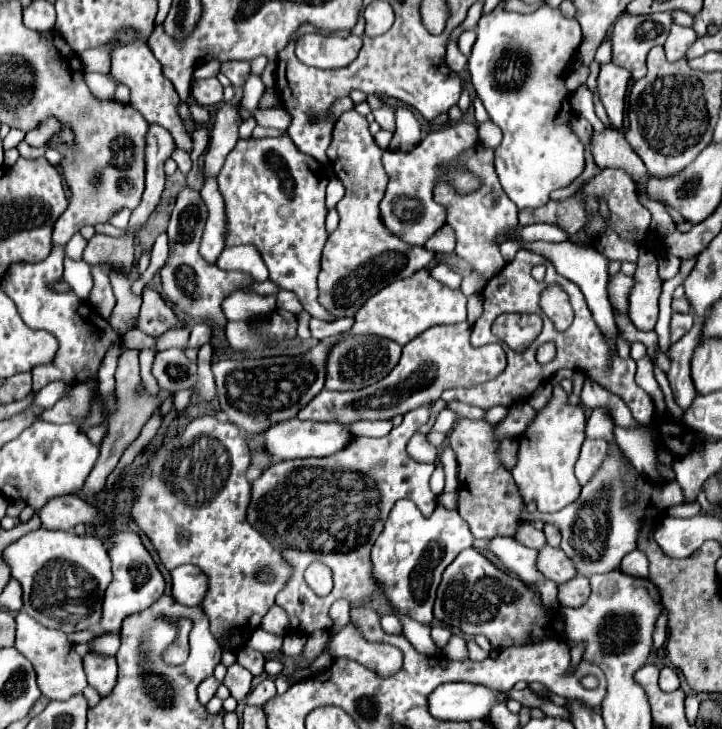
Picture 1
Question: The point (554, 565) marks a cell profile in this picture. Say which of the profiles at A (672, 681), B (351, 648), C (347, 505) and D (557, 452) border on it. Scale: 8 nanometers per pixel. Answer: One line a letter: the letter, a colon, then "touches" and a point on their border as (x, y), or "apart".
A: apart
B: apart
C: apart
D: apart

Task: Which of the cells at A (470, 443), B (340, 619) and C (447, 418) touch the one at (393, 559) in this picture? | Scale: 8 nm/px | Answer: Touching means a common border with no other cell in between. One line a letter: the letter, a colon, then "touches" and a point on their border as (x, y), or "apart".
A: touches (466, 523)
B: apart
C: apart

